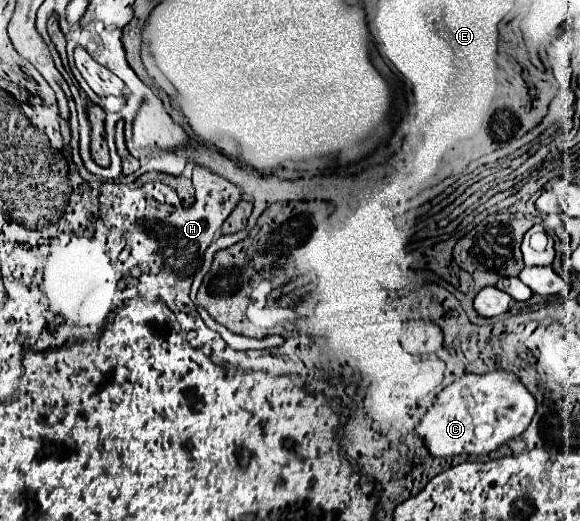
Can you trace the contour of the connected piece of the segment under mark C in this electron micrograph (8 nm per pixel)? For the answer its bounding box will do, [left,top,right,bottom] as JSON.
[415,369,535,457]

